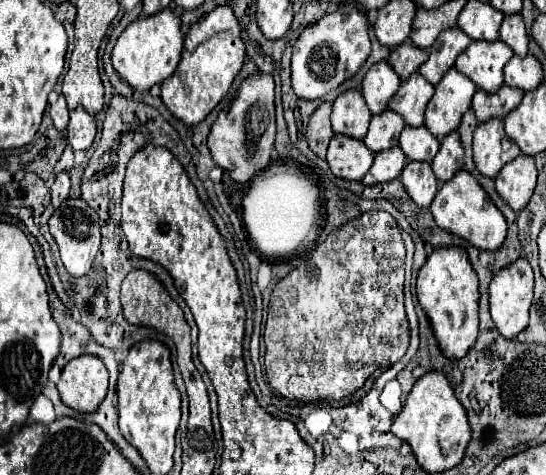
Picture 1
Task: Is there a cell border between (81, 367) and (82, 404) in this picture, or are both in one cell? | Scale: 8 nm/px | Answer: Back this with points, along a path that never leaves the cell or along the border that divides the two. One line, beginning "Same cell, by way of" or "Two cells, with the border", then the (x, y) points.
Same cell, by way of (85, 400)

